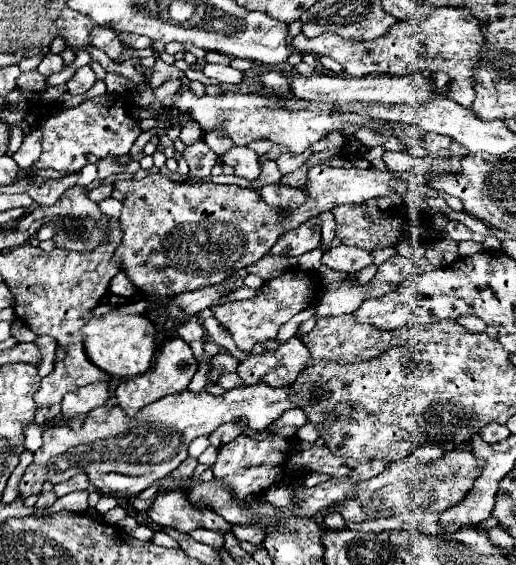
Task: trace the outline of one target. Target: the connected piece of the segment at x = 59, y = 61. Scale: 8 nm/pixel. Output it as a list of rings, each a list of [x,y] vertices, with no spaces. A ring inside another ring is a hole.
[[[47,54],[43,58],[43,62],[37,66],[37,70],[43,74],[43,76],[49,76],[49,74],[55,74],[55,72],[61,72],[63,70],[63,58],[59,54]]]

